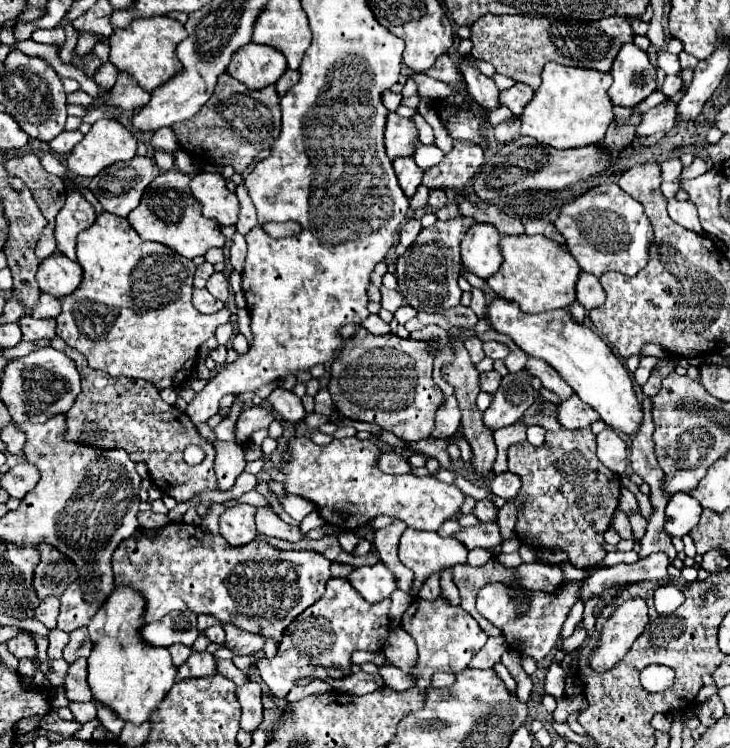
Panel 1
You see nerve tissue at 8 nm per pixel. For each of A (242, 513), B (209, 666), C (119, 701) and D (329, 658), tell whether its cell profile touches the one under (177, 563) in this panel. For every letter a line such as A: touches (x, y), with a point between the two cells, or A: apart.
A: touches (233, 545)
B: apart
C: touches (140, 593)
D: touches (302, 611)

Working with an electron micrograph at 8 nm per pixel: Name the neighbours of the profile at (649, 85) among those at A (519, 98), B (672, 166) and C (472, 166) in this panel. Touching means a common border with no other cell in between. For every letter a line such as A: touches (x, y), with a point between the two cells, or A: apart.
A: apart
B: apart
C: apart

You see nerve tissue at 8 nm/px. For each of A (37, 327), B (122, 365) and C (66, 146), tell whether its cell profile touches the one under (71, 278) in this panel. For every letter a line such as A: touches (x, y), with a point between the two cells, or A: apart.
A: apart
B: touches (79, 283)
C: apart

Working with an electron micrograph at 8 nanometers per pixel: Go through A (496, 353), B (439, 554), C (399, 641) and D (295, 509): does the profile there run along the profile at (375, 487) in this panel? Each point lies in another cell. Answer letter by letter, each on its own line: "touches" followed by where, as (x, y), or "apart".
A: apart
B: touches (422, 529)
C: apart
D: touches (304, 498)

